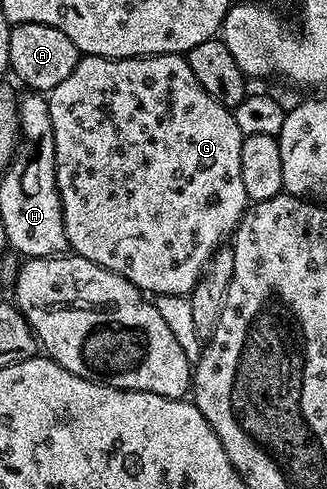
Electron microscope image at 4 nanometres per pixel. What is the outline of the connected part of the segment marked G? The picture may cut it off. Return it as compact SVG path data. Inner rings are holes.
M149 54L145 58L80 57L77 68L69 72L67 79L49 91L47 103L49 116L53 120L55 179L68 247L85 260L93 260L93 264L101 264L101 268L117 272L117 276L129 280L148 295L190 295L197 280L203 275L207 262L224 245L225 240L234 235L249 205L245 184L241 181L241 144L244 134L237 126L234 113L222 106L198 83L186 57L181 54Z

